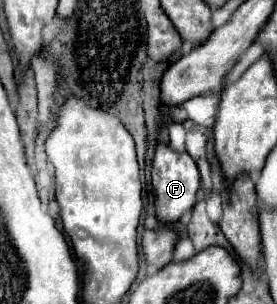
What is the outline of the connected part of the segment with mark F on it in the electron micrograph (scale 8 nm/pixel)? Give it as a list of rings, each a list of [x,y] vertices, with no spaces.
[[[159,144],[153,158],[151,184],[155,190],[155,214],[161,224],[175,224],[179,218],[189,212],[197,202],[197,190],[201,186],[201,176],[195,160],[189,154],[179,154],[165,144]]]

